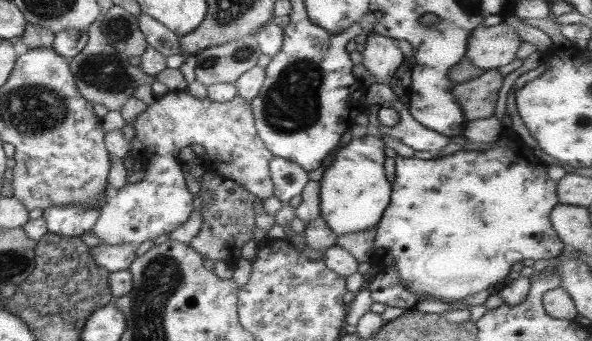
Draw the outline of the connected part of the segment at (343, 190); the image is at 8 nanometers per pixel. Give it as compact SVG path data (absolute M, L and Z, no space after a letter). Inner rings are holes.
M363 131L360 136L353 136L350 142L344 147L338 148L331 165L325 169L319 184L320 188L320 209L321 218L336 233L337 239L342 235L358 231L368 231L377 227L382 215L390 205L393 185L386 178L384 161L386 161L386 145L374 131Z

